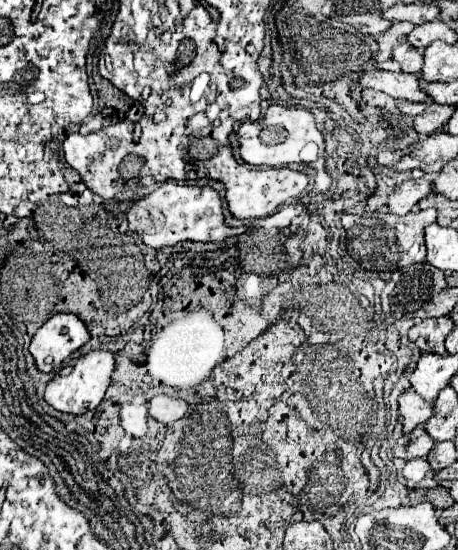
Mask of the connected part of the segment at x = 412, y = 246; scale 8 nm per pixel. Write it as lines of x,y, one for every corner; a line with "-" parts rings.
436,210
410,212
408,216
394,216
390,212
372,214
342,214
342,228
346,230
348,254
364,268
374,272
392,272
404,266
424,262
426,246
422,240
422,230
436,220

